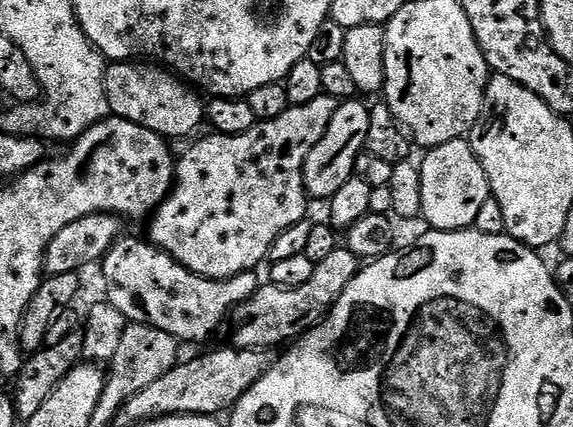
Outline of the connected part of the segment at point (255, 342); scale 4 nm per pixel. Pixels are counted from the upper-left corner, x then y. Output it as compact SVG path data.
M339 245L335 253L330 253L325 260L315 264L311 273L311 281L298 287L277 287L274 283L266 282L258 286L257 291L245 303L233 310L232 346L243 349L274 349L280 343L292 344L316 328L325 316L332 312L335 301L341 294L348 291L355 282L363 263L351 253L349 248Z

